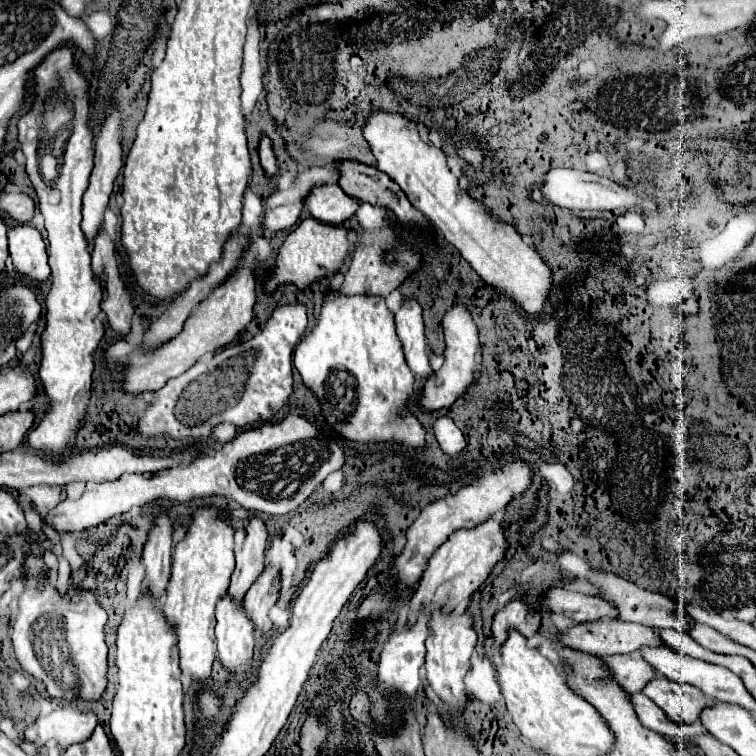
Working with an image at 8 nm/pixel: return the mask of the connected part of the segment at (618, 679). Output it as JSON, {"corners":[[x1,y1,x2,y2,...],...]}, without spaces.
{"corners":[[597,655,611,671,611,681,623,687,627,693,637,693,647,681,653,679,653,669,643,659,631,659,627,655]]}

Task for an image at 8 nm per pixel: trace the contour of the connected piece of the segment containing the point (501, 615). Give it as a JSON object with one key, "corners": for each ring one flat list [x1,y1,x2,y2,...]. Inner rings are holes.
{"corners":[[515,599,495,613,493,627,491,627,493,643,495,643,495,647,501,647,511,629,519,631,523,637,529,639,539,629,539,623,541,623,539,611,535,607,523,603,521,599]]}

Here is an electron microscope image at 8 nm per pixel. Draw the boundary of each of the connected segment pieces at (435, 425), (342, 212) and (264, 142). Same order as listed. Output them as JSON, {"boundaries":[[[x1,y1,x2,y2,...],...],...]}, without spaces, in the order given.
{"boundaries":[[[447,415,445,417,437,417,431,423,431,429,433,429,433,435,437,439,437,445,441,447,441,451,445,455,455,457,465,449,463,433,459,431,459,427,453,423,451,417,447,417]],[[321,185,311,189,311,195,303,199,303,207,317,221,339,225,355,213,359,201,351,199,345,191,341,191,339,185]],[[261,135,261,143,259,143,259,161,261,167,265,171,265,177,275,177,279,173,279,163,273,151,273,141,267,135]]]}

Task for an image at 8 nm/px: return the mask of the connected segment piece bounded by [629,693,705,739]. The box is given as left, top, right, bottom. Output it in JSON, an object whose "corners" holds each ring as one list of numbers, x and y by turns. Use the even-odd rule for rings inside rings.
{"corners":[[643,693,639,695,629,695,631,705,635,709,637,719,651,731,657,731,661,735,669,735,669,737,683,737,683,739,693,739,699,733,705,733,705,727,701,727,701,723,693,723,693,725,677,725,671,719,667,719,663,715,663,711]]}

